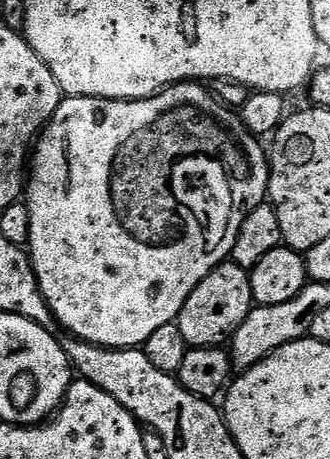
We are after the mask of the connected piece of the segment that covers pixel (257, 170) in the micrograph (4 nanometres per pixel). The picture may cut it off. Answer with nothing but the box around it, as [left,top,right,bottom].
[24,82,270,350]

